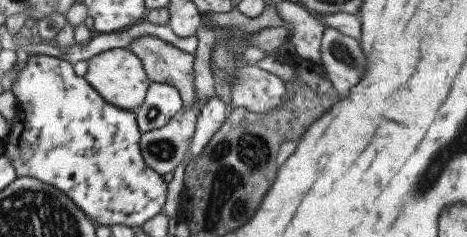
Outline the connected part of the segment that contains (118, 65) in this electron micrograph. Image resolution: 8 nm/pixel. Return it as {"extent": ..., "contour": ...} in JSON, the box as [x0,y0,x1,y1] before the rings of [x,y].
{"extent":[83,48,149,110],"contour":[[[127,48],[107,49],[90,57],[83,78],[106,103],[122,110],[138,108],[149,86],[141,61]]]}

